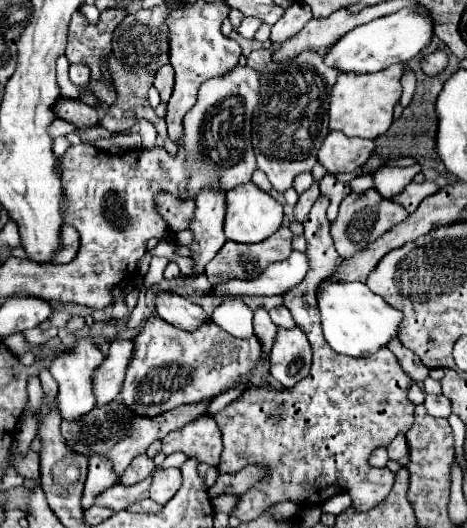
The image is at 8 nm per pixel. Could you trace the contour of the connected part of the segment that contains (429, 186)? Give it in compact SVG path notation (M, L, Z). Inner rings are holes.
M413 181L413 183L407 185L407 189L401 195L395 197L395 201L401 203L409 213L413 213L425 197L439 193L439 189L441 187L435 181L423 181L423 183L415 183Z

